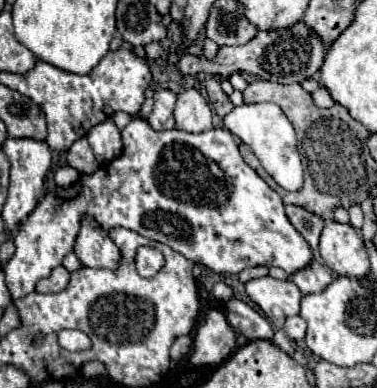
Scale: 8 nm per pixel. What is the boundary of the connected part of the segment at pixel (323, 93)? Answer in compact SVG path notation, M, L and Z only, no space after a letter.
M320 87L316 93L312 93L312 97L314 97L314 103L316 103L318 107L332 107L332 105L334 105L334 99L332 99L330 93L326 91L326 87Z

